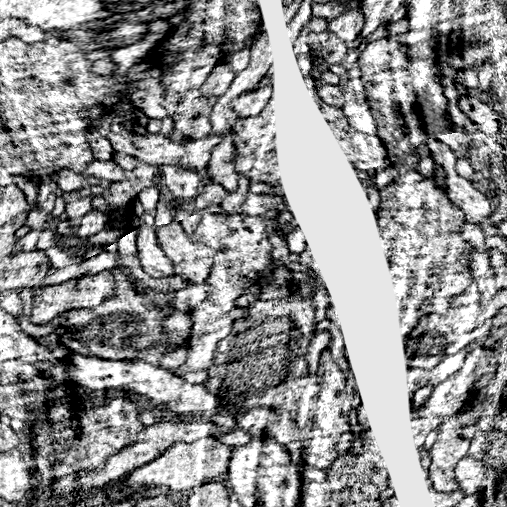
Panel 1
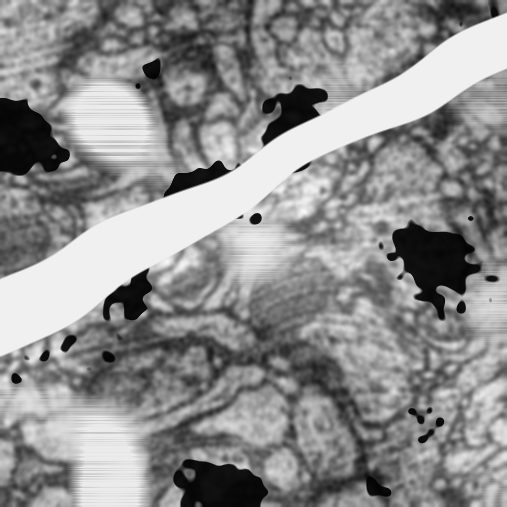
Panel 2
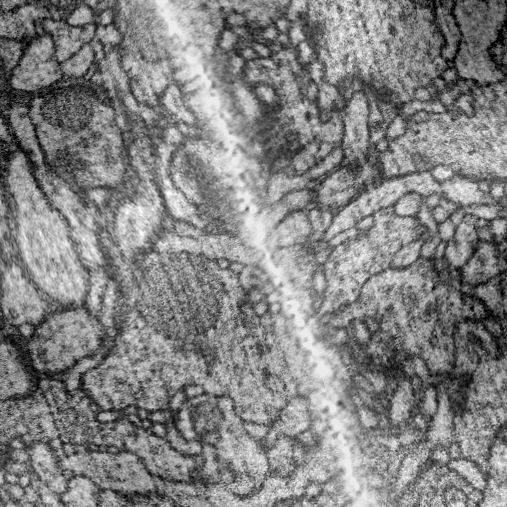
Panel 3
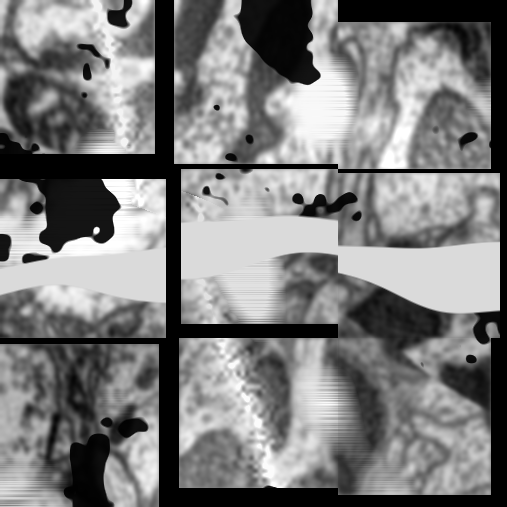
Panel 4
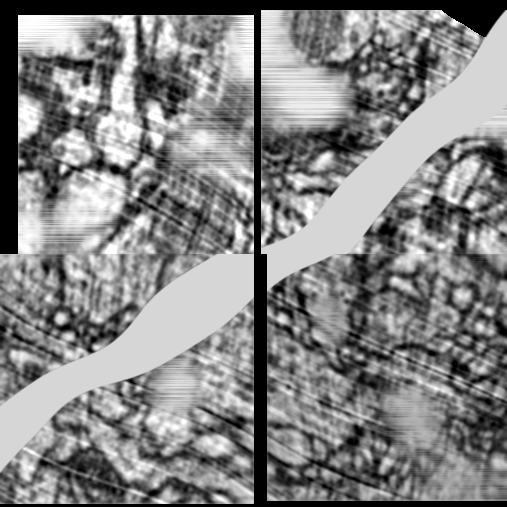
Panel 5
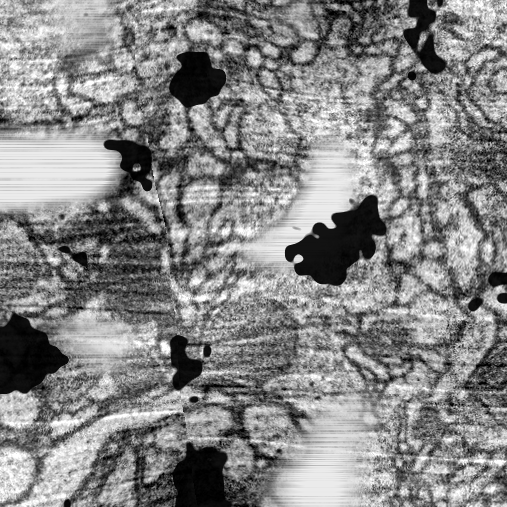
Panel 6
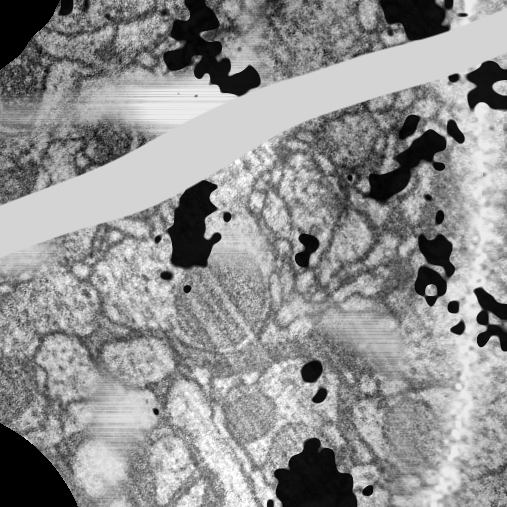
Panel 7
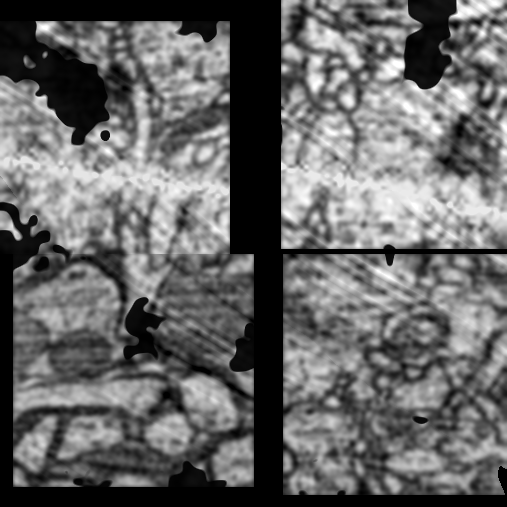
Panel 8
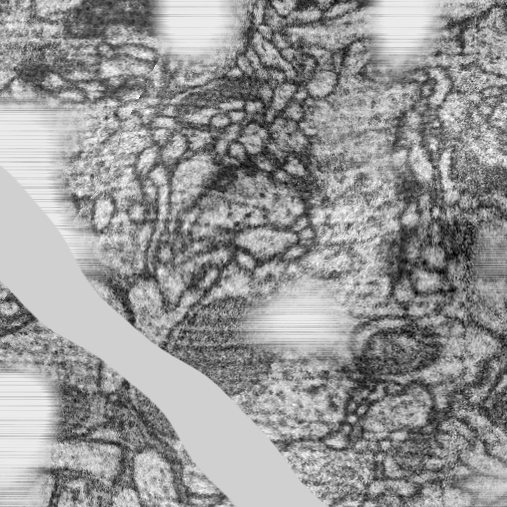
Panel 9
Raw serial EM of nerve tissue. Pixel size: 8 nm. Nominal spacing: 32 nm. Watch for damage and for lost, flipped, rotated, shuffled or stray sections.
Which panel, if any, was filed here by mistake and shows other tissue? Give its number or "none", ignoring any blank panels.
4

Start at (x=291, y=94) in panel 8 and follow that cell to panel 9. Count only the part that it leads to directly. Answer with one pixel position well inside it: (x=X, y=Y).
(x=252, y=106)

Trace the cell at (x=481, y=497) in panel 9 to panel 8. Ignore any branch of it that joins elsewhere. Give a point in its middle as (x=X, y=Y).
(x=468, y=453)

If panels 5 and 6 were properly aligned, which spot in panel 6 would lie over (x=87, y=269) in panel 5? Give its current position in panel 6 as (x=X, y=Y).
(x=331, y=403)

